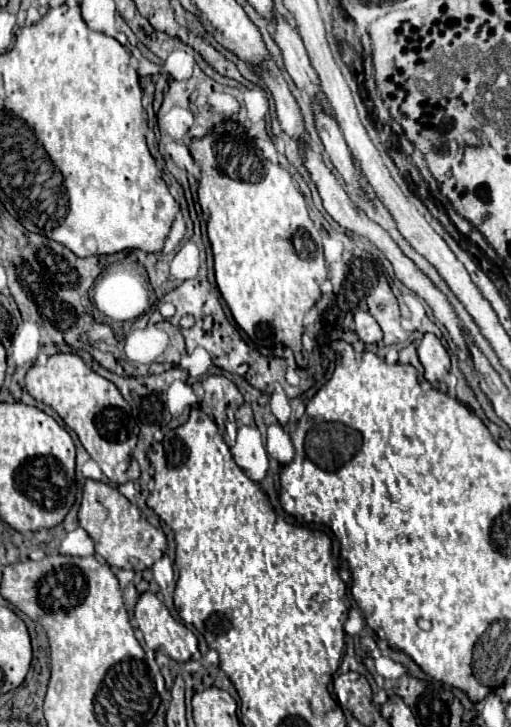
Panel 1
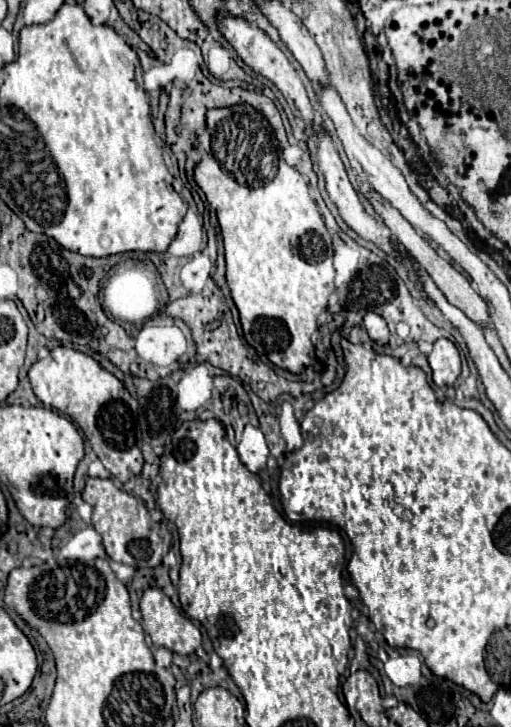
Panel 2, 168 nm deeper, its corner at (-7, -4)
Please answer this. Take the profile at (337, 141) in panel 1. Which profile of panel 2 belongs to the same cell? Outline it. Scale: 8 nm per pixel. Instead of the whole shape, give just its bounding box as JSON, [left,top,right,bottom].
[366,189,490,325]

